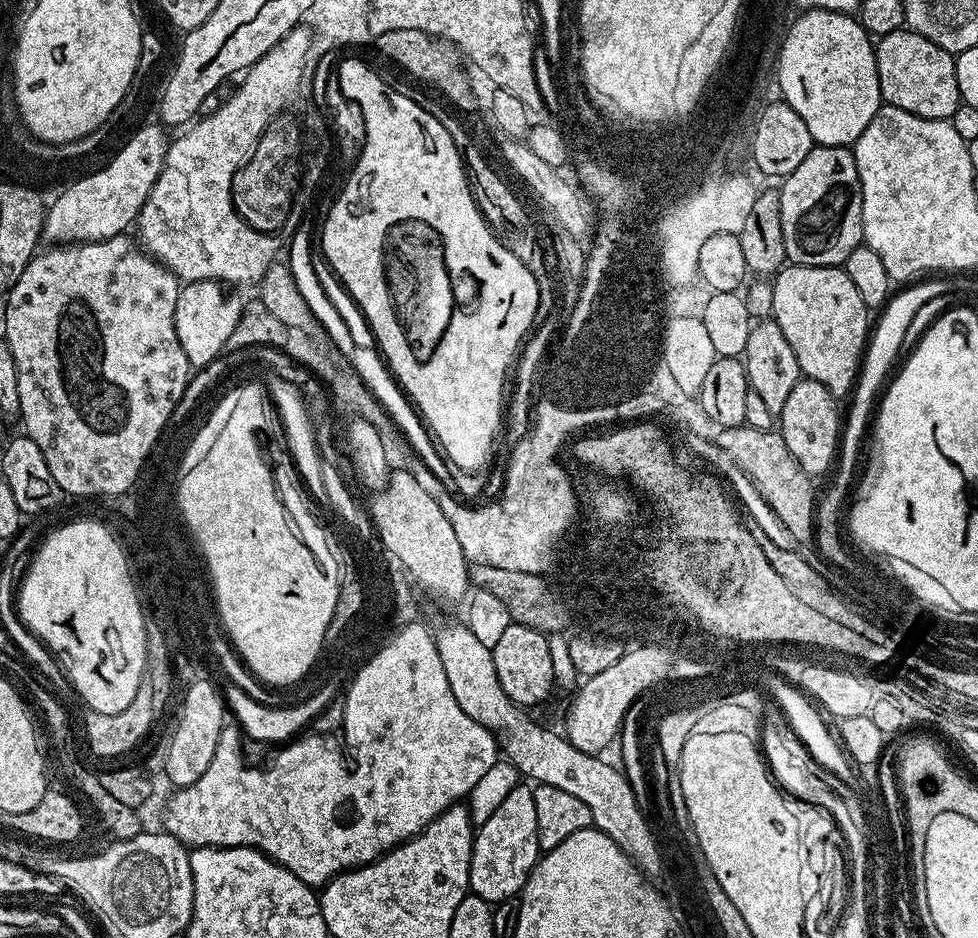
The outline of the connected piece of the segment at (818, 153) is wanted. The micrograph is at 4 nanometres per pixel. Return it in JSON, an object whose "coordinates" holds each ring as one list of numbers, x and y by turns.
{"coordinates":[[813,146,810,154,779,185,782,238,786,257,805,268,843,265,850,250,861,247,864,238,862,194,856,154,851,147]]}

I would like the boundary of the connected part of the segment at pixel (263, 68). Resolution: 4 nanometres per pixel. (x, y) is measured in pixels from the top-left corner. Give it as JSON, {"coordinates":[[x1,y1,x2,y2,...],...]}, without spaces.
{"coordinates":[[304,26,293,28,257,64,253,64,243,73,244,81,237,86,236,93,221,108,214,109,209,116,201,115,191,127,184,130,189,132,182,133,177,140,173,139,169,143,164,168,154,182,148,201,142,206,138,217,138,229,140,228,138,240,145,253,169,268,177,280,181,282,218,280,225,286,252,283,255,285,263,279,268,268,277,259,275,240,277,237,252,229,236,212,232,204,231,180,235,172,243,167,245,161,252,155,270,120,292,104,290,102,295,98,296,91,304,80,303,63,311,38,312,33,308,28,304,29]]}

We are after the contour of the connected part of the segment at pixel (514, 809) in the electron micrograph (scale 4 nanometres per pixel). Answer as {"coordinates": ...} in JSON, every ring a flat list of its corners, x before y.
{"coordinates":[[518,782,510,794,506,794,505,800,486,818,486,822,475,829,472,842,472,857,470,858,470,874,468,886,473,896,480,896,489,904,495,906,504,900,519,897,524,889,524,883,528,880,536,861,540,859,540,843,538,842,538,814,534,814,534,794,527,783]]}

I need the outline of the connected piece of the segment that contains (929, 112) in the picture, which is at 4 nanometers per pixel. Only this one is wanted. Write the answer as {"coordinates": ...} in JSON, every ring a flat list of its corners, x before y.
{"coordinates":[[907,26,879,37,875,41,874,47,878,82,880,83,880,99,887,107,906,110,910,114,927,120,951,121,954,110,958,110,958,106,962,102,958,90,956,56,953,53,942,50,942,46,934,46,934,42,930,42,930,38,922,38,922,34,912,31]]}

